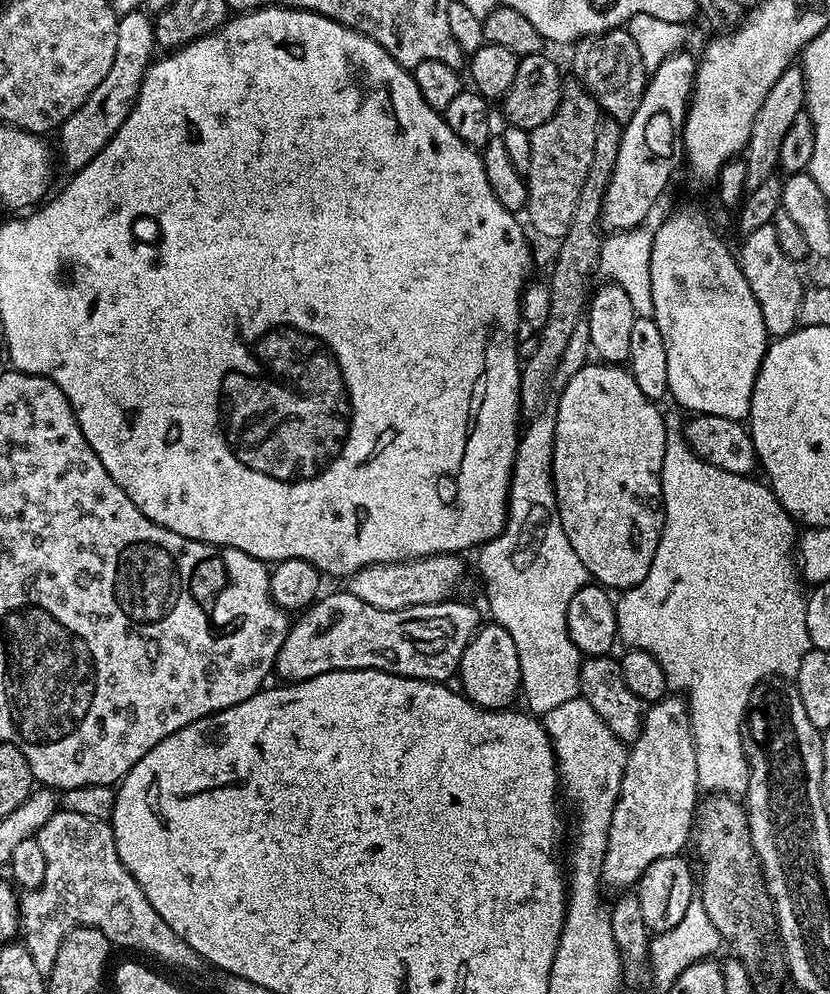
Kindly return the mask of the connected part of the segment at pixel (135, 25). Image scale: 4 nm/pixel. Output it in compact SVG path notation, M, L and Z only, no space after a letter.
M143 11L140 12L128 12L125 16L123 13L117 19L118 50L114 50L114 66L110 66L110 74L106 74L106 78L102 78L102 82L98 82L98 86L90 94L90 98L86 98L86 102L82 102L82 106L78 110L74 110L74 114L70 114L70 118L66 118L66 122L61 124L58 129L60 156L64 159L64 164L68 168L74 168L73 170L85 168L110 143L114 134L120 129L122 122L128 116L133 101L140 92L140 82L144 77L145 69L148 68L150 61L153 59L152 48L154 49L156 44L153 21Z

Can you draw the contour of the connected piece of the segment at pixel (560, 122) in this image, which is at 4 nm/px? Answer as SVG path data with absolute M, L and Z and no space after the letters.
M577 91L577 96L565 95L559 110L542 126L531 129L532 153L528 182L527 223L540 236L559 242L574 222L578 200L588 178L588 167L594 162L596 134L602 123L602 113L587 92Z

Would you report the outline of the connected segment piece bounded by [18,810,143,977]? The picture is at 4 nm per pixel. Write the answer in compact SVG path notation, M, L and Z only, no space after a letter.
M58 810L42 826L38 839L42 854L46 854L46 874L35 889L36 900L19 905L18 932L24 935L22 943L30 950L38 974L47 977L54 966L54 958L58 958L58 946L62 946L62 938L69 930L77 926L96 928L109 940L110 930L114 934L112 912L118 912L122 904L128 906L130 900L140 900L143 891L118 854L108 820L102 820L102 826L98 826L96 819L94 826L94 819L79 810Z

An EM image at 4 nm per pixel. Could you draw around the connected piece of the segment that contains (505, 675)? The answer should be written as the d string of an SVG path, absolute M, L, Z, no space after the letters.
M495 622L486 624L469 640L462 654L458 669L458 681L460 680L461 684L459 687L463 695L481 708L504 710L521 691L518 650L514 646L514 638L510 638L510 634L501 624Z

